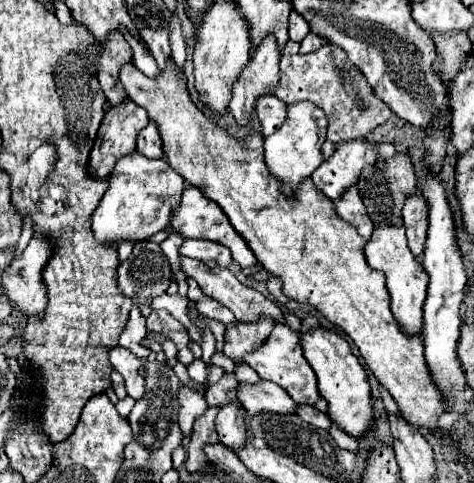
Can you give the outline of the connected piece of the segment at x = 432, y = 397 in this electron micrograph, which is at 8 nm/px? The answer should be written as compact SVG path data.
M167 59L167 67L159 69L157 77L153 79L143 75L131 61L121 71L121 83L129 99L141 105L149 113L149 117L157 123L161 139L163 139L163 153L169 165L181 177L185 177L187 183L201 187L203 193L225 211L235 231L239 231L239 235L247 241L247 245L255 253L257 261L269 273L283 279L283 293L293 301L311 303L325 319L341 327L353 339L369 371L393 395L395 403L401 409L401 415L409 423L427 427L427 429L437 429L439 427L437 417L445 409L443 409L439 391L435 391L433 379L429 375L429 369L423 357L423 337L419 335L413 339L401 333L389 309L389 293L385 289L385 275L367 265L365 255L363 255L365 239L355 231L355 227L351 227L347 221L335 215L333 201L327 199L327 195L317 191L311 177L303 179L303 183L299 185L299 191L295 191L295 199L287 199L287 195L279 191L279 181L271 175L271 171L267 171L263 163L263 135L251 133L245 139L237 139L229 135L227 129L219 127L209 117L205 117L203 111L193 103L189 95L187 77L183 69L177 67L173 59Z

